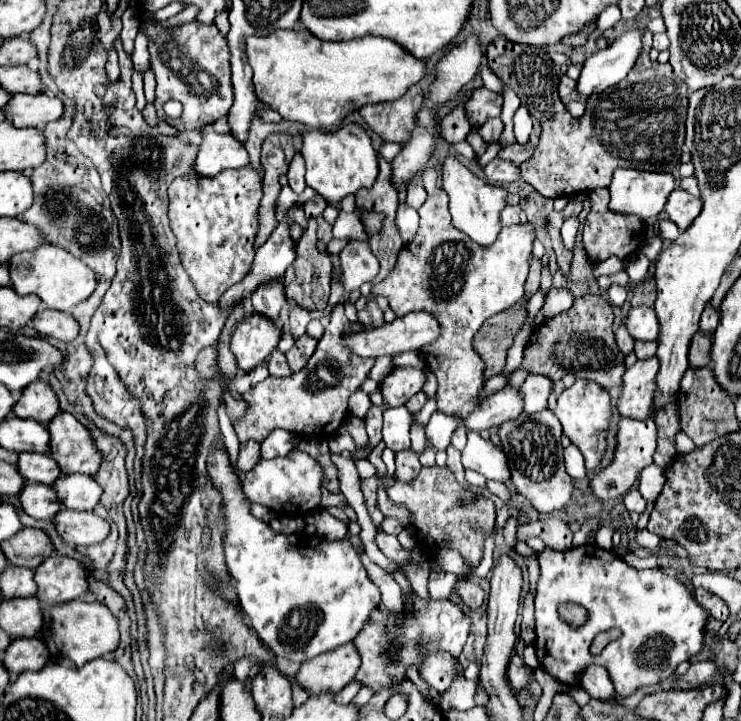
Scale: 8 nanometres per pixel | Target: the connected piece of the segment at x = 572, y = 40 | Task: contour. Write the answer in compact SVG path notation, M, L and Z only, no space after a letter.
M597 18L587 25L581 32L562 39L561 43L573 48L582 46L586 43L588 36L597 28Z

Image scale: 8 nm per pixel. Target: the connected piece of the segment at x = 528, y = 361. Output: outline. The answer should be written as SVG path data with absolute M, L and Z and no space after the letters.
M585 295L577 299L571 309L555 315L545 325L539 325L533 331L523 351L521 369L545 375L553 381L559 381L571 373L577 379L595 381L605 389L621 387L621 377L625 373L623 365L625 357L619 355L611 325L613 325L611 305L601 295Z

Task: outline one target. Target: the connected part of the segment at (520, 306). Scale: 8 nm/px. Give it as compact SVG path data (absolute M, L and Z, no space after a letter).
M527 301L515 303L515 307L489 317L475 333L475 351L481 355L483 363L487 361L487 371L483 371L483 383L489 377L501 373L501 369L505 367L507 349L511 347L513 337L525 319L525 307Z

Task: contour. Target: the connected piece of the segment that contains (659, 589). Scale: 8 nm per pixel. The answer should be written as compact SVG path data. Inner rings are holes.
M595 543L571 547L567 551L553 551L545 549L539 557L539 581L535 591L535 651L541 667L557 681L565 685L579 685L579 677L583 675L587 665L601 665L609 671L611 681L615 683L615 689L619 695L629 697L641 687L655 685L661 679L667 679L673 675L675 667L683 661L689 661L703 649L703 627L707 623L707 613L701 609L701 605L695 601L693 595L689 595L687 587L679 583L677 579L665 575L659 567L657 569L645 569L637 571L629 567L619 555L613 551L601 549ZM561 603L575 603L585 607L587 621L577 627L569 629L569 623L559 615L557 607ZM619 629L621 637L611 641L601 655L591 655L589 647L597 633Z

